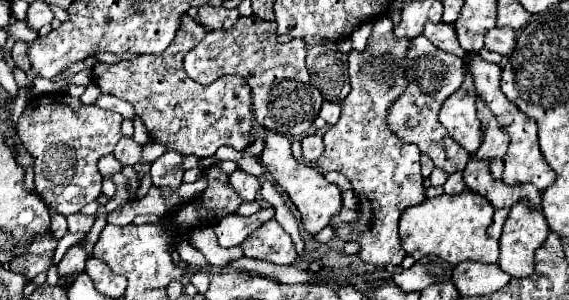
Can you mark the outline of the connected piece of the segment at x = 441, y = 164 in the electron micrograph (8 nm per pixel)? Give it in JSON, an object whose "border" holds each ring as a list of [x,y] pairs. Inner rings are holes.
{"border":[[[417,36],[411,40],[405,60],[407,60],[407,66],[405,66],[407,88],[389,108],[389,114],[387,114],[389,130],[395,136],[399,136],[403,142],[419,146],[421,154],[427,154],[433,160],[433,164],[437,168],[443,168],[447,174],[463,172],[467,162],[471,160],[471,154],[465,152],[465,148],[461,148],[449,136],[449,132],[443,128],[443,124],[437,120],[441,104],[453,92],[457,92],[463,82],[463,76],[465,76],[463,60],[453,54],[441,52],[425,36]]]}

